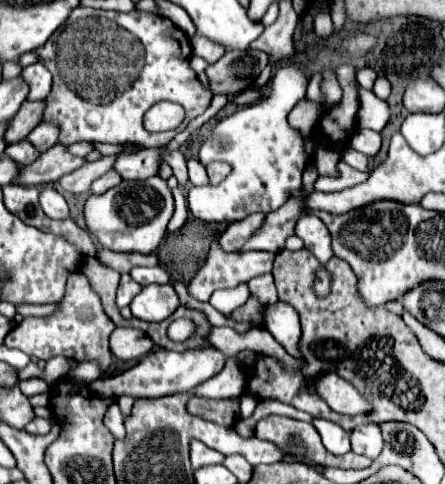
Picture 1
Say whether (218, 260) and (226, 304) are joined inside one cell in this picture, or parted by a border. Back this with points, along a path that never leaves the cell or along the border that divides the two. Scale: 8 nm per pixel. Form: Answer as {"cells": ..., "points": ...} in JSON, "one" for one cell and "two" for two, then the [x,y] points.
{"cells":"two","points":[[209,302],[211,296],[216,291],[218,291],[218,289],[236,288],[243,284],[247,285]]}

